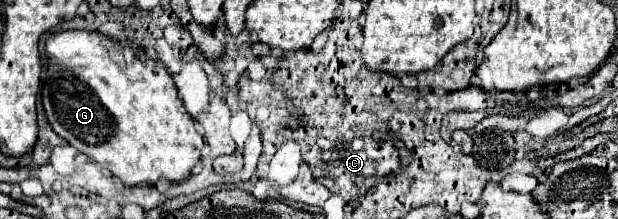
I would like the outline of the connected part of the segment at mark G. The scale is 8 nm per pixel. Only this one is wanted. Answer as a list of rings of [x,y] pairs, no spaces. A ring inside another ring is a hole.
[[[59,31],[47,37],[47,73],[41,87],[41,101],[53,131],[67,139],[77,151],[109,169],[123,185],[153,185],[165,177],[173,183],[189,177],[205,145],[193,117],[183,109],[167,67],[153,59],[141,59],[141,49],[121,43],[99,31]]]

